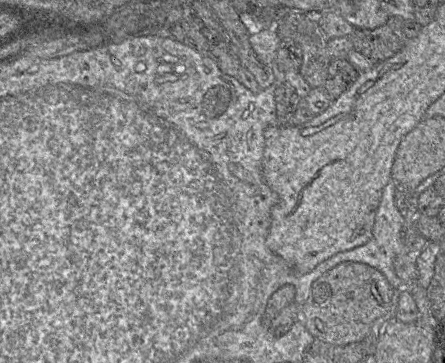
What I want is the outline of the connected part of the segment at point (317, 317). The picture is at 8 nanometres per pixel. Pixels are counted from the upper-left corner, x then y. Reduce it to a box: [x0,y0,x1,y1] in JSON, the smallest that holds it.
[300,262,394,346]

